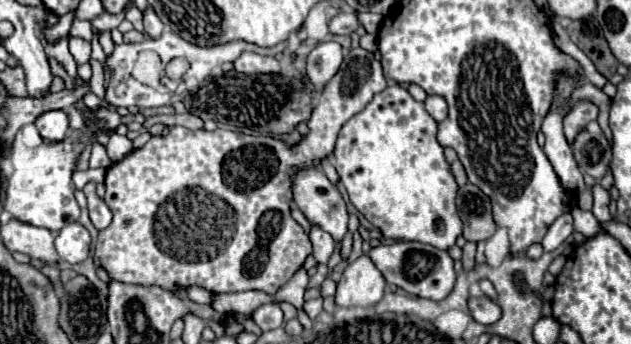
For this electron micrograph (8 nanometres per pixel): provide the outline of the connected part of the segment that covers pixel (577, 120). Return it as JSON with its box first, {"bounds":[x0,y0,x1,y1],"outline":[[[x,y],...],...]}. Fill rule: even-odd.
{"bounds":[564,101,598,145],"outline":[[[578,101],[576,107],[566,115],[564,119],[564,133],[568,143],[572,145],[574,139],[578,137],[578,131],[582,131],[582,127],[586,127],[586,123],[594,121],[598,117],[598,107],[588,103],[588,101]]]}

